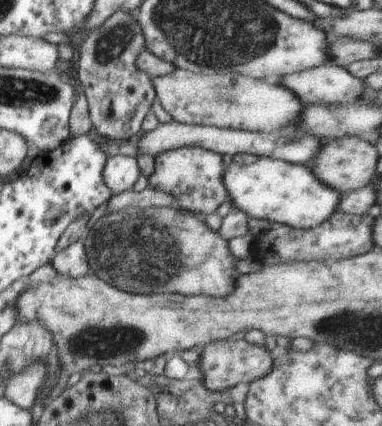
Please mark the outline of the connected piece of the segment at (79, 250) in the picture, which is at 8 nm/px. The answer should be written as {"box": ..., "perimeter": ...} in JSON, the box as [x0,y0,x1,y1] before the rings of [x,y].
{"box":[50,240,91,277],"perimeter":[[[80,240],[66,247],[50,262],[59,275],[67,277],[85,277],[91,273],[88,262],[88,248],[84,240]]]}

